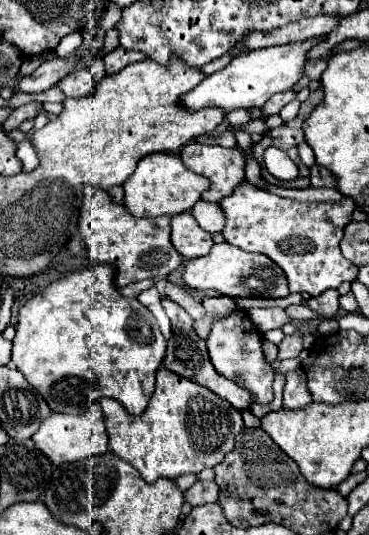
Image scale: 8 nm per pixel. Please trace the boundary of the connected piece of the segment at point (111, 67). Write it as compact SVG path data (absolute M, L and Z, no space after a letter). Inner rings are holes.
M118 47L116 51L112 51L104 57L106 75L116 75L122 67L136 63L136 61L144 61L144 59L146 59L146 55L142 51L124 51L122 47Z

